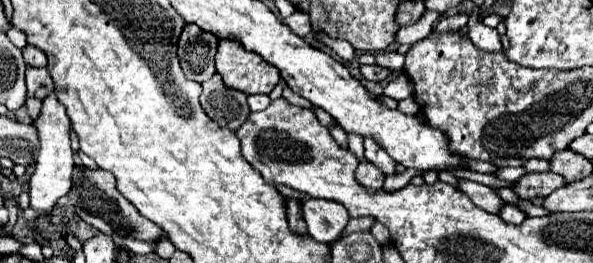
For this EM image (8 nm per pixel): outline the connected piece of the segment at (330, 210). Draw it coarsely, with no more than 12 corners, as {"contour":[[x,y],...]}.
{"contour":[[309,198],[303,218],[317,242],[331,244],[349,212],[339,202]]}

